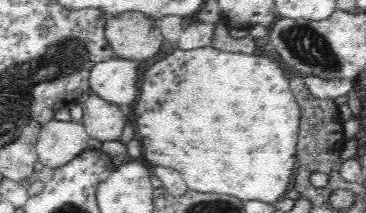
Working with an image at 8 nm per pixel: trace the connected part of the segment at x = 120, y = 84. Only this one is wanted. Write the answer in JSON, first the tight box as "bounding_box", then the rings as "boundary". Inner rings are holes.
{"bounding_box":[88,57,139,105],"boundary":[[[113,57],[94,63],[88,71],[89,92],[115,105],[131,105],[136,100],[139,64]]]}

